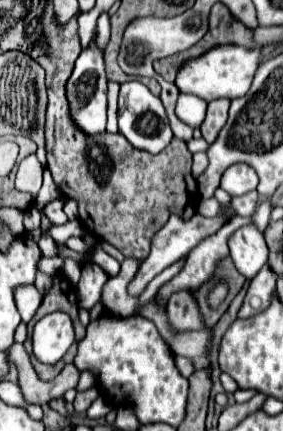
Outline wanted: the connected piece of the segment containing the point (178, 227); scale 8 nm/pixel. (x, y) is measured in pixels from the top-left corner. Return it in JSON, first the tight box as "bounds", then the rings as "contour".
{"bounds":[130,189,234,295],"contour":[[[216,189],[216,199],[220,201],[220,205],[224,205],[224,207],[228,209],[228,217],[206,219],[206,217],[202,217],[200,213],[196,213],[196,215],[190,217],[188,221],[184,221],[182,217],[176,217],[176,215],[172,215],[172,217],[168,219],[168,223],[166,223],[166,225],[154,235],[154,239],[152,239],[152,251],[150,251],[150,255],[142,261],[138,275],[136,275],[134,283],[130,285],[130,295],[140,295],[140,293],[144,291],[144,287],[146,287],[160,271],[164,271],[166,267],[170,267],[170,265],[176,263],[178,259],[186,257],[188,251],[192,251],[192,247],[196,247],[196,245],[198,245],[202,239],[206,239],[208,235],[214,235],[214,233],[222,227],[224,221],[228,221],[228,219],[234,217],[234,211],[232,211],[232,207],[230,207],[230,197],[228,197],[222,189]]]}

